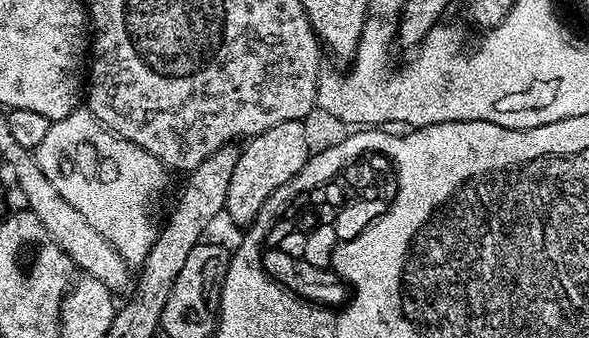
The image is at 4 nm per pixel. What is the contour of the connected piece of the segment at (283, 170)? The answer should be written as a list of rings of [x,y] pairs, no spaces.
[[[299,120],[279,122],[279,126],[271,126],[271,130],[263,130],[263,134],[246,139],[239,162],[235,162],[235,171],[231,174],[231,186],[227,186],[227,200],[224,215],[230,216],[240,226],[252,224],[263,202],[309,161],[311,147],[309,148],[309,132],[306,125]]]

